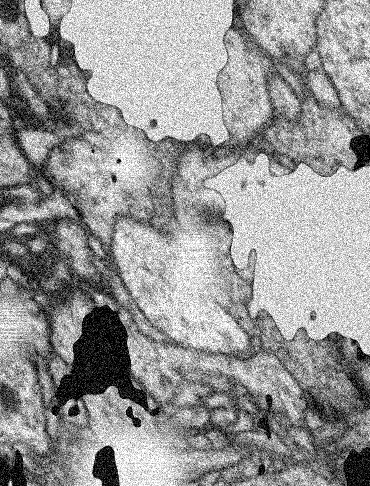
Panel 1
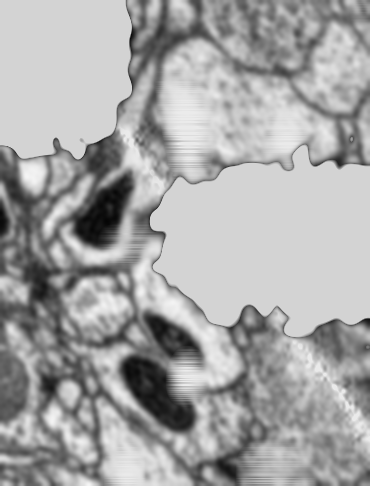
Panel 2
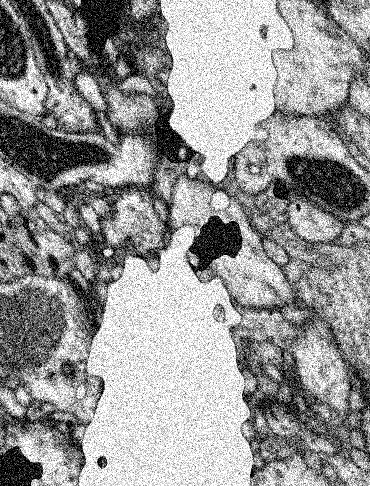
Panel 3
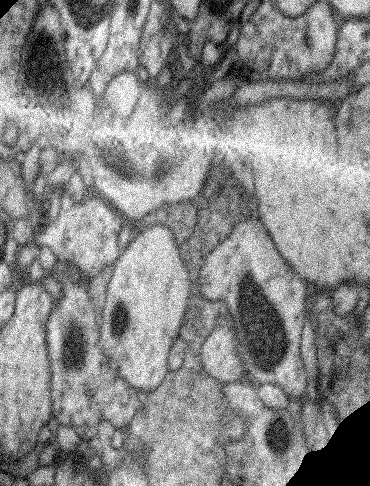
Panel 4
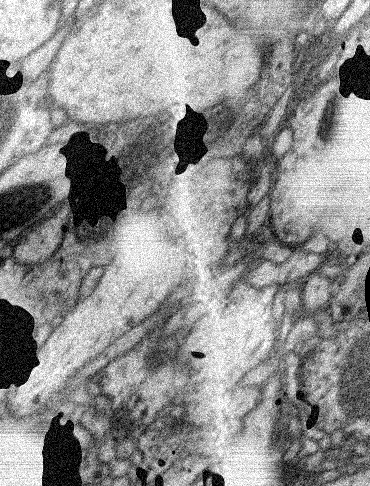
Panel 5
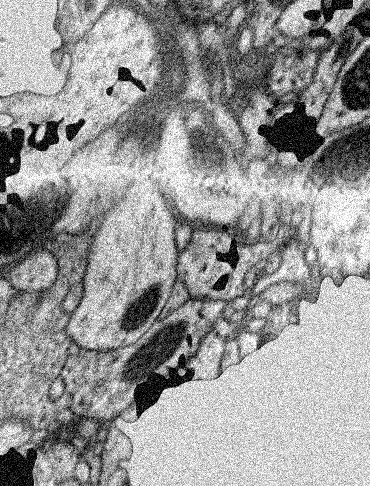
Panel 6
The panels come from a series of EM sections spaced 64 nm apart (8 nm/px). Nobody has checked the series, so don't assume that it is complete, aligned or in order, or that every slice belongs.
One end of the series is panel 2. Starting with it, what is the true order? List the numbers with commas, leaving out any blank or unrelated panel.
2, 6, 4, 3, 1, 5

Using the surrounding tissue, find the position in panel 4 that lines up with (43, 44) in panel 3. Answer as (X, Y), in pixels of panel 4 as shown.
(122, 19)

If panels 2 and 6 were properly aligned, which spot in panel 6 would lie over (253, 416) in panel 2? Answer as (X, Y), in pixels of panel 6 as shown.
(57, 376)

